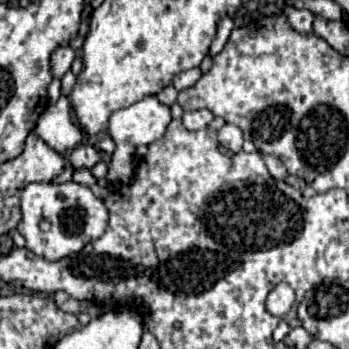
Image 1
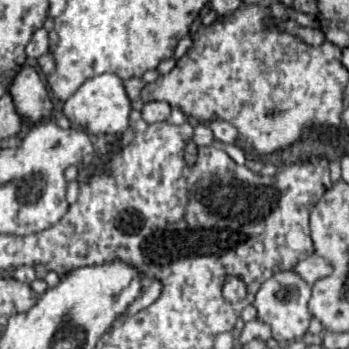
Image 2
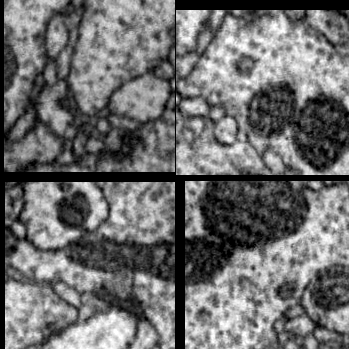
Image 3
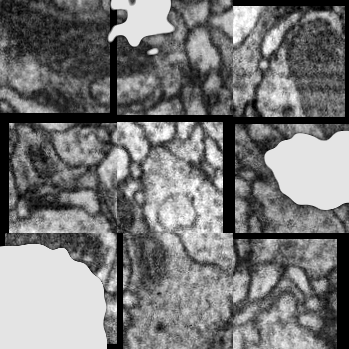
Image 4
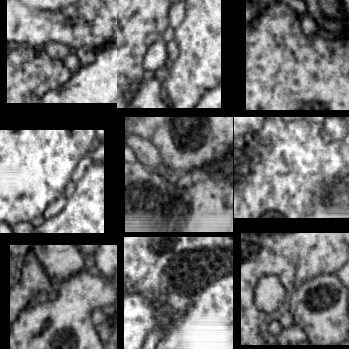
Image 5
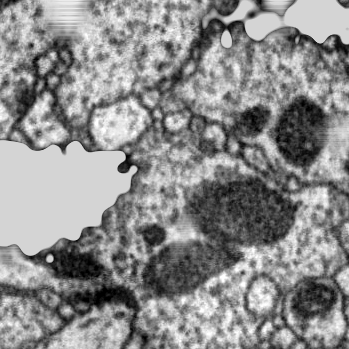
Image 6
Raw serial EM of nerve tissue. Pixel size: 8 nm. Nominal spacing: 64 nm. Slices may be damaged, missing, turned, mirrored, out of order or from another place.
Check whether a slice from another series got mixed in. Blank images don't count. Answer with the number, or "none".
4

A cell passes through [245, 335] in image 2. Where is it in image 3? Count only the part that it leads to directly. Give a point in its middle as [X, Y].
[303, 325]

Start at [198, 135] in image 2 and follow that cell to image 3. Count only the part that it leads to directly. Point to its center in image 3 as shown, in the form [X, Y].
[226, 130]

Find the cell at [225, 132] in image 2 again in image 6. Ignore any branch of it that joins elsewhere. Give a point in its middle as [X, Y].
[252, 155]

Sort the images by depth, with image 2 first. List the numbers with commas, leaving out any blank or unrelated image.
2, 5, 6, 1, 3

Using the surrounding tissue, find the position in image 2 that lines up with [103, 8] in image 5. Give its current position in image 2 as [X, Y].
[71, 235]

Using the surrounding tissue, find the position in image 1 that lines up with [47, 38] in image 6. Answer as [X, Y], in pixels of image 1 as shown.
[66, 40]

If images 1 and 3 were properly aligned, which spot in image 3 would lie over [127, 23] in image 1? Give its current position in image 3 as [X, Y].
[126, 2]

